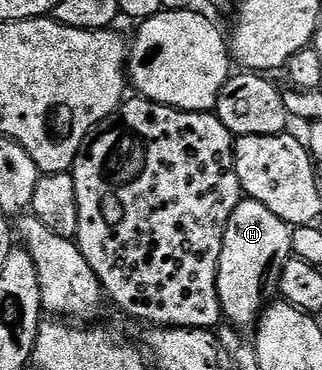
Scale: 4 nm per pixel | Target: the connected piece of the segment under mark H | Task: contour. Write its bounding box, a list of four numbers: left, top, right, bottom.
[217,199,293,327]

